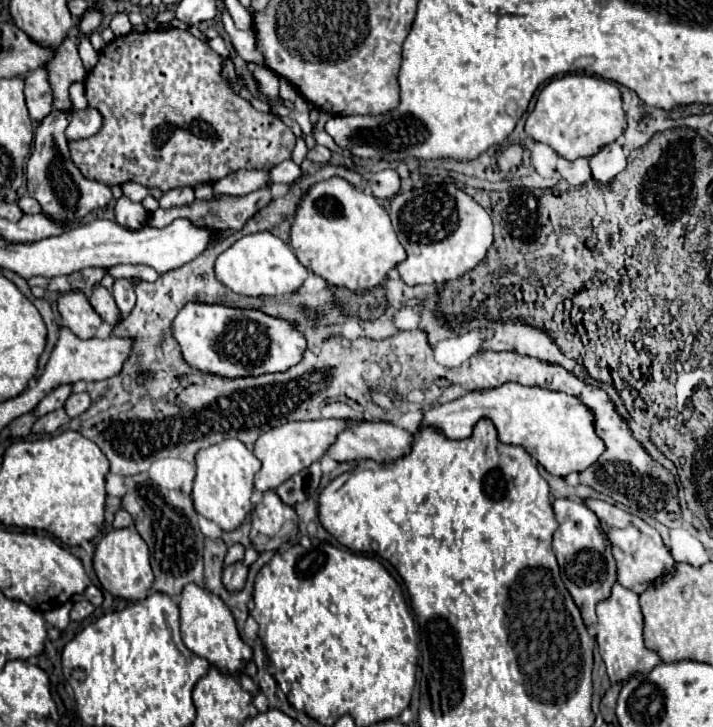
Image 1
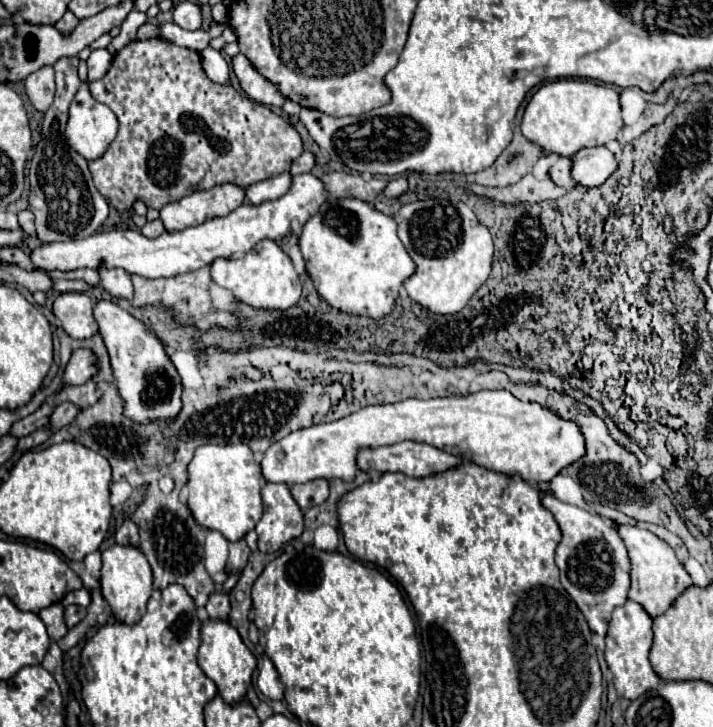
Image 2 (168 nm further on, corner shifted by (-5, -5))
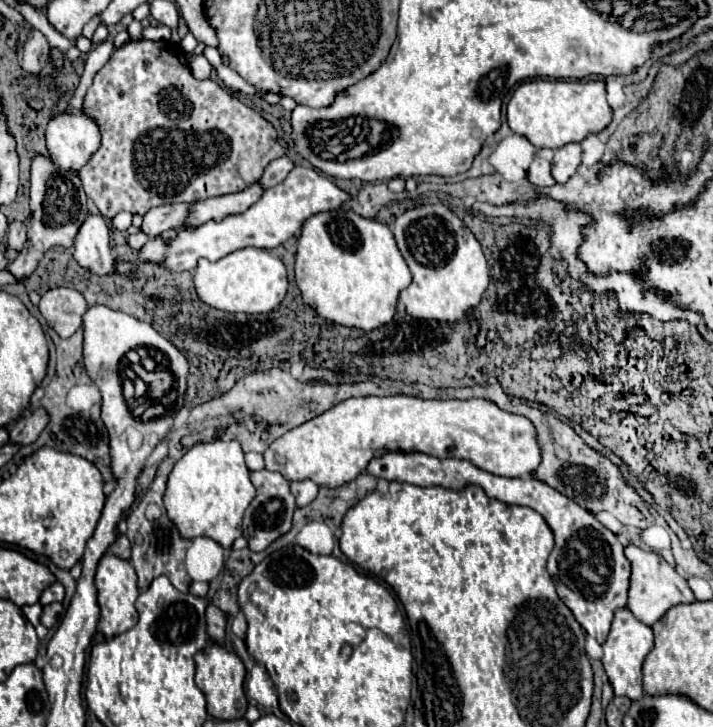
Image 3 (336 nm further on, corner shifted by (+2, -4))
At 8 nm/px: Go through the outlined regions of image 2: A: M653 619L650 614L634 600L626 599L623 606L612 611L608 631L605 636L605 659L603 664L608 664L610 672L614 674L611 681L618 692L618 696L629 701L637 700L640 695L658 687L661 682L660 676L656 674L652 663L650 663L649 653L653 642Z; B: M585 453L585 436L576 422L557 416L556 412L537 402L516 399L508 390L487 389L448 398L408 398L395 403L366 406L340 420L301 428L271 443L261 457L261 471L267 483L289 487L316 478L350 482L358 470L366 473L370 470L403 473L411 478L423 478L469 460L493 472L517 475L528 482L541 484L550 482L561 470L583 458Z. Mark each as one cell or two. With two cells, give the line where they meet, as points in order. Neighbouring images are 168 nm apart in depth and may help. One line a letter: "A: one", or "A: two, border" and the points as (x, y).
A: one
B: two, border (462, 460), (430, 443), (406, 439), (362, 447), (355, 455), (358, 469)

